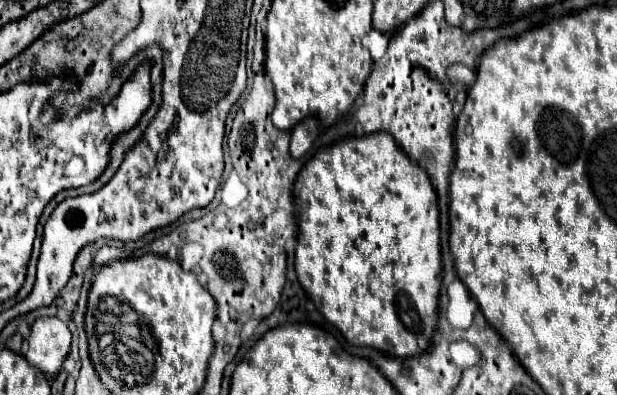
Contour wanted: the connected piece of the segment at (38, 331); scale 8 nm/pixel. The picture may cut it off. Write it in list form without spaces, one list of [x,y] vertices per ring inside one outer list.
[[[37,318],[27,338],[27,362],[47,376],[55,376],[63,368],[63,360],[69,354],[71,332],[59,318]]]

